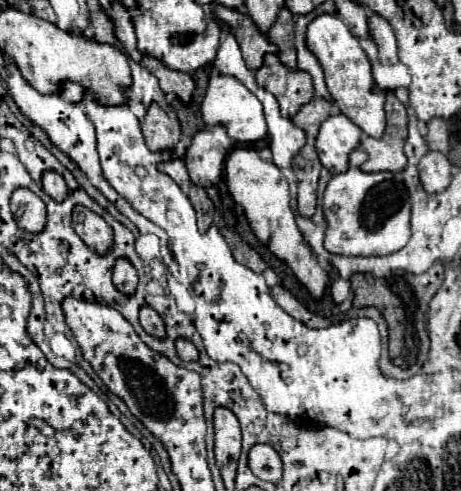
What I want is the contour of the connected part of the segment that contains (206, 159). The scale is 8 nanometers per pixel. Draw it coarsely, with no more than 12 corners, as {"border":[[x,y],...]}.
{"border":[[223,126],[197,132],[185,154],[191,182],[217,184],[233,142]]}

